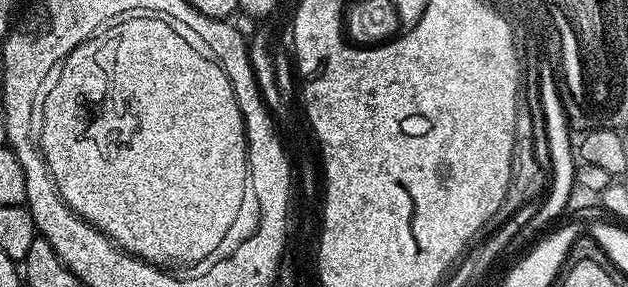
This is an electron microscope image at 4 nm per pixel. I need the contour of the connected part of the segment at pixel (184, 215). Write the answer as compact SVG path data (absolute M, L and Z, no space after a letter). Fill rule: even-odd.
M128 16L74 48L74 52L70 52L59 67L57 78L51 86L47 91L48 99L46 94L42 102L42 117L38 122L38 145L40 153L44 155L46 169L60 193L61 203L71 213L84 218L95 230L100 230L120 249L144 262L161 268L170 268L172 264L196 266L199 262L207 263L208 256L219 248L231 232L244 204L244 194L246 198L250 188L244 117L238 108L234 88L230 88L230 80L226 80L226 72L222 72L219 64L197 49L167 18Z

